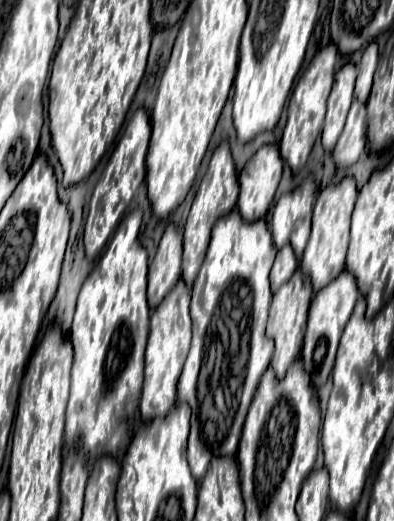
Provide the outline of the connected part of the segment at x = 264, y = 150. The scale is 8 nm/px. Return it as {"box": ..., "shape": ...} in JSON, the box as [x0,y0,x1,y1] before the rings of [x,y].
{"box":[238,146,284,222],"shape":[[[262,146],[240,172],[238,212],[246,222],[266,216],[270,202],[280,184],[284,162],[276,146]]]}

